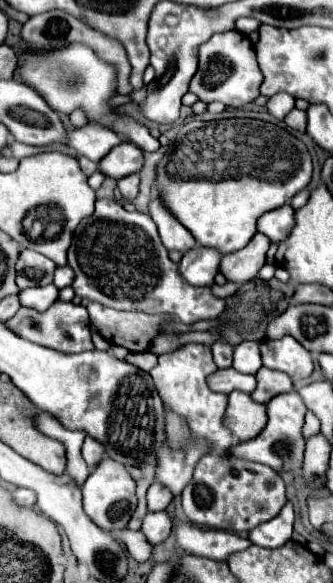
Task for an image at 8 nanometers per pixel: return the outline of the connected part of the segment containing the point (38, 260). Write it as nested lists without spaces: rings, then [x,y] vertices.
[[[22,250],[16,264],[16,284],[20,290],[30,286],[46,286],[54,280],[54,268],[56,264],[50,258],[34,250]]]

